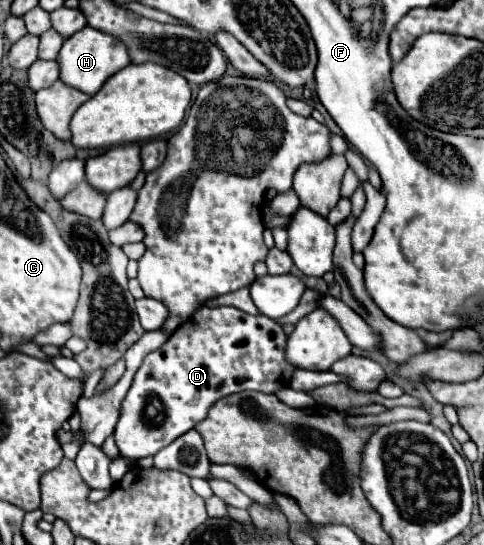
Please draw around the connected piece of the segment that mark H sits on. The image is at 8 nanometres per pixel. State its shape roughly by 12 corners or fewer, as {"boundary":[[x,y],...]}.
{"boundary":[[85,27],[57,55],[59,79],[95,95],[129,65],[125,45]]}

